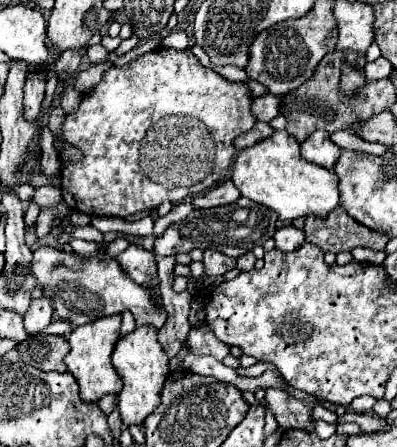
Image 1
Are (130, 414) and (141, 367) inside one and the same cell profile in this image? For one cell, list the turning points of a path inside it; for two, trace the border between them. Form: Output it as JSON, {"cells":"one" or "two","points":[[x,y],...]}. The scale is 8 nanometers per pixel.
{"cells":"one","points":[[133,391]]}

